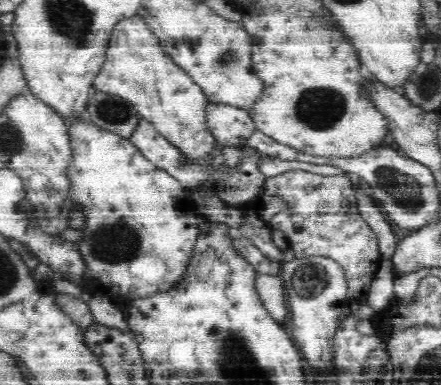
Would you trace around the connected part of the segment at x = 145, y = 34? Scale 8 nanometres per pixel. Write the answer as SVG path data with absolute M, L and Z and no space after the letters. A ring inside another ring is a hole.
M141 16L126 17L115 24L108 41L106 57L99 73L94 77L92 87L96 92L130 101L141 119L152 123L169 141L179 146L182 153L190 154L190 157L203 157L209 149L214 149L216 139L206 124L206 109L211 103L210 98L191 74L166 54L160 40Z

